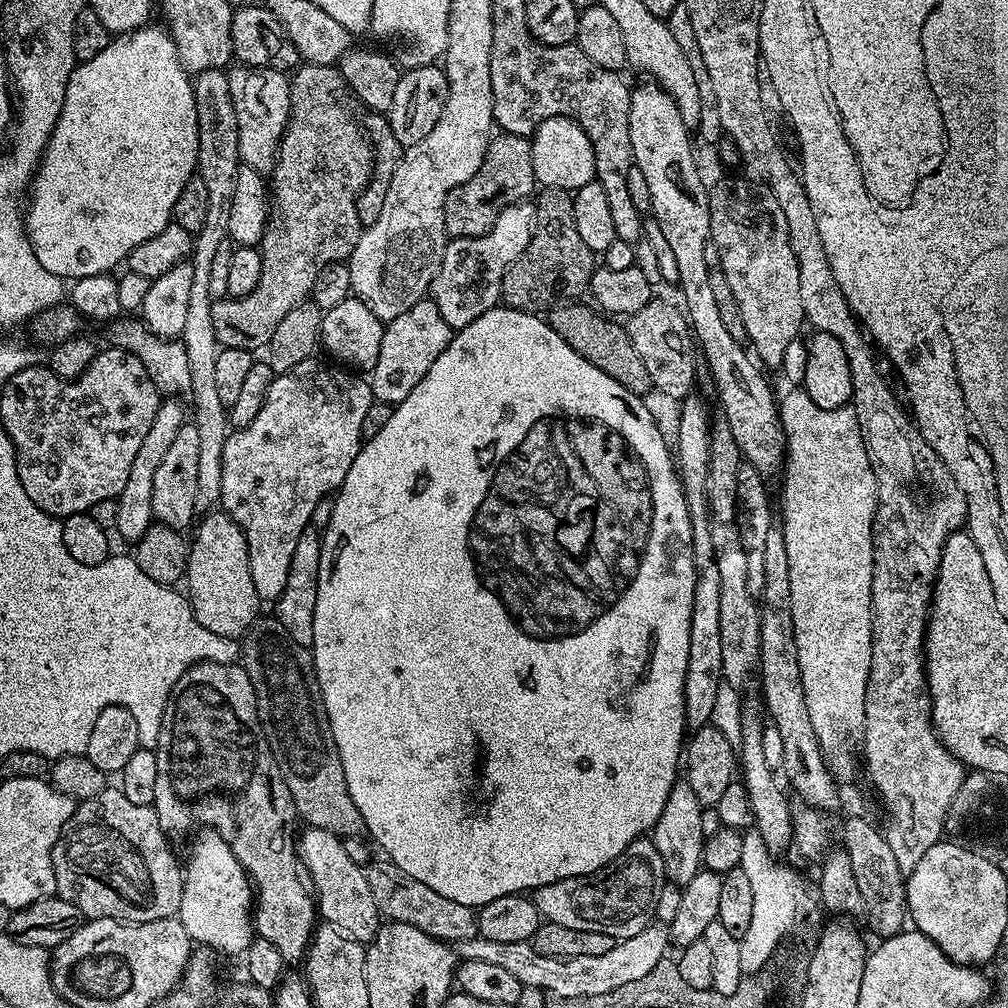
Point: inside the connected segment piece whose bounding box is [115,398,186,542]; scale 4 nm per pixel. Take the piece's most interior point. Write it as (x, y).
(136, 503)

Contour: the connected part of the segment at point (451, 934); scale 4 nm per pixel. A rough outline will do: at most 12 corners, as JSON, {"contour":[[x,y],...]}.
{"contour":[[391,860],[366,871],[381,917],[445,942],[473,940],[477,909]]}

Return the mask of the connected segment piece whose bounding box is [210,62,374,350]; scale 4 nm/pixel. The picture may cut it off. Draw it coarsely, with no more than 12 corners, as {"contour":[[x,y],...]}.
{"contour":[[339,67],[290,80],[250,294],[212,301],[225,348],[267,346],[362,231],[372,143]]}

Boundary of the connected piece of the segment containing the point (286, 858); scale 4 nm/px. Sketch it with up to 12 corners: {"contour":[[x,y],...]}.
{"contour":[[239,663],[178,678],[154,749],[168,839],[208,823],[299,965],[298,817]]}

